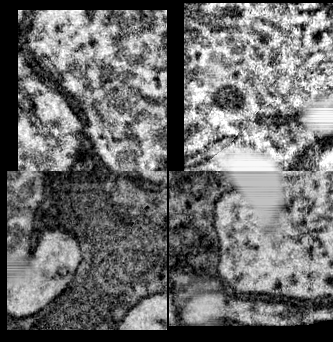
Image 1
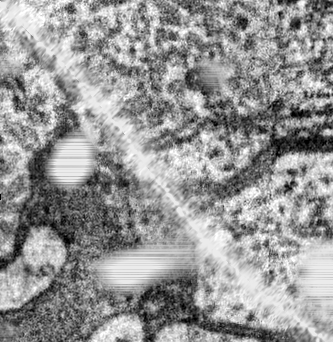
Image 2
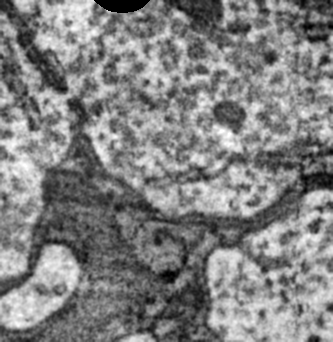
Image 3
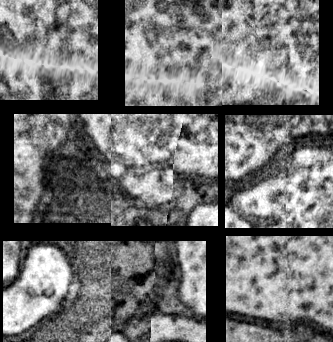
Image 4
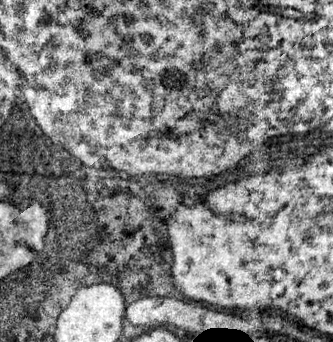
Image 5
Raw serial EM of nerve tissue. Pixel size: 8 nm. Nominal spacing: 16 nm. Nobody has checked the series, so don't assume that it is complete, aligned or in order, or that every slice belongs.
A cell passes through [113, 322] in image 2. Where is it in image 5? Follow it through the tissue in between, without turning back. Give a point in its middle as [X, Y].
[93, 322]

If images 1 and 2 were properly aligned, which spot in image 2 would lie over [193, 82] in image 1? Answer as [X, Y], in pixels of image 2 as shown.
[168, 62]

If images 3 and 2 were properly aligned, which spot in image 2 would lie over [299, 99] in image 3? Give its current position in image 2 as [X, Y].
[271, 64]

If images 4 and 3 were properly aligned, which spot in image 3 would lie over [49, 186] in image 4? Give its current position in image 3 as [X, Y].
[50, 202]

